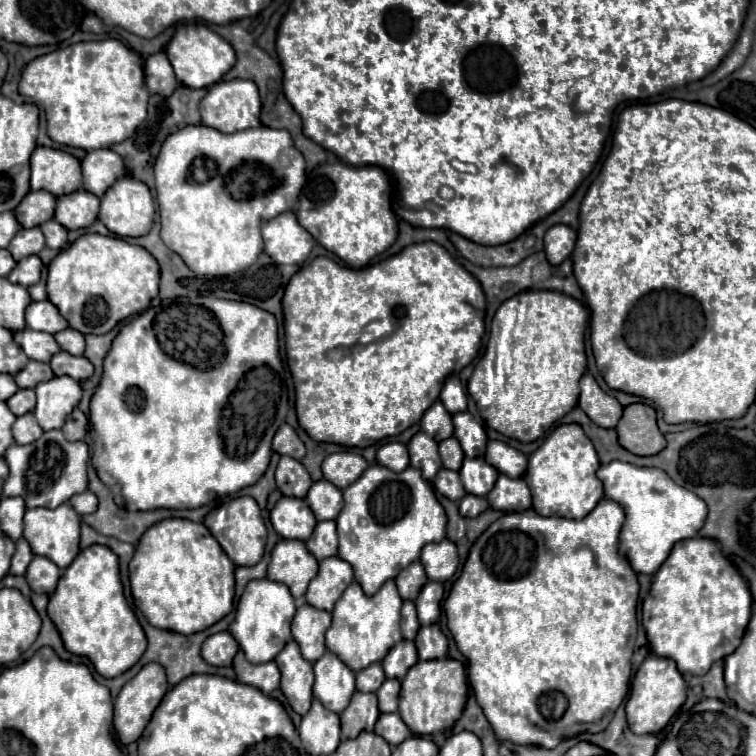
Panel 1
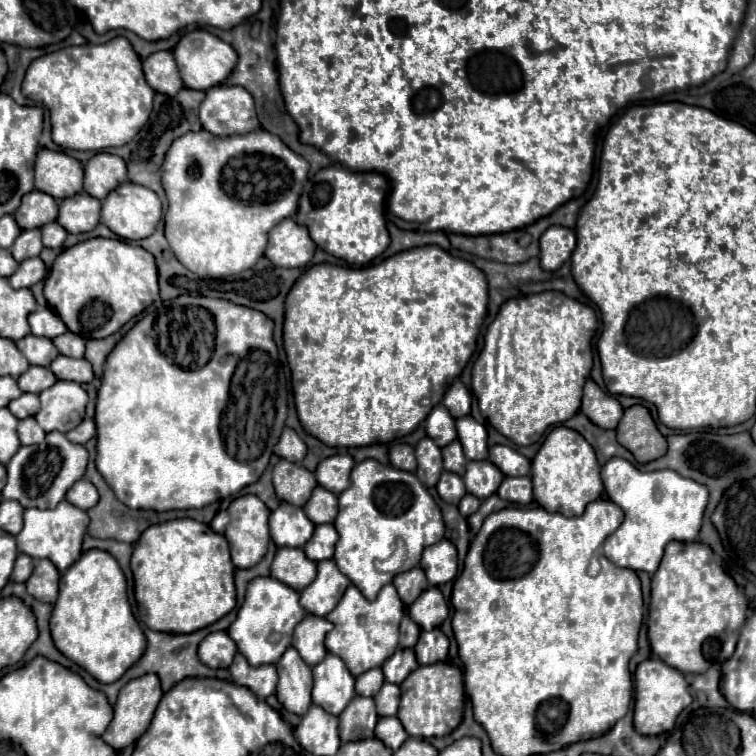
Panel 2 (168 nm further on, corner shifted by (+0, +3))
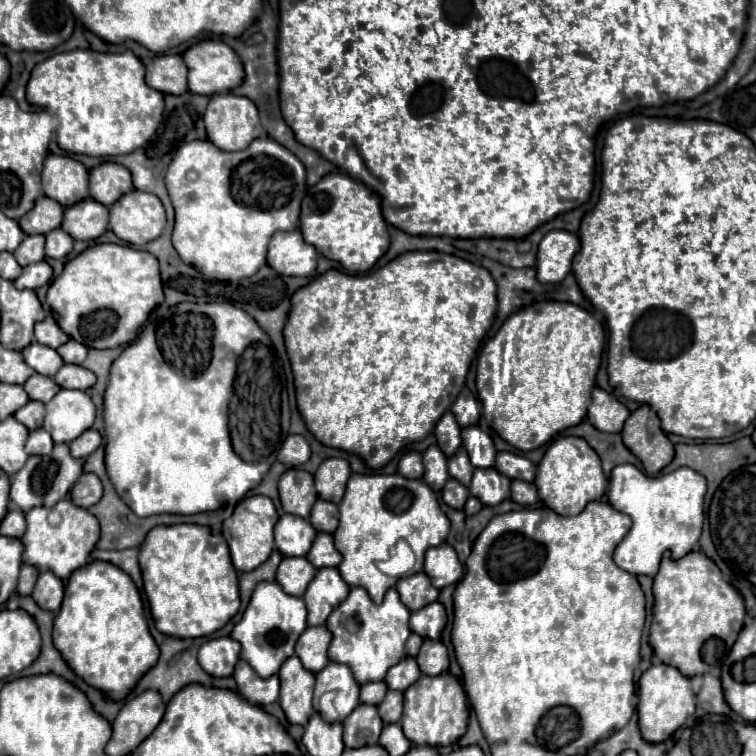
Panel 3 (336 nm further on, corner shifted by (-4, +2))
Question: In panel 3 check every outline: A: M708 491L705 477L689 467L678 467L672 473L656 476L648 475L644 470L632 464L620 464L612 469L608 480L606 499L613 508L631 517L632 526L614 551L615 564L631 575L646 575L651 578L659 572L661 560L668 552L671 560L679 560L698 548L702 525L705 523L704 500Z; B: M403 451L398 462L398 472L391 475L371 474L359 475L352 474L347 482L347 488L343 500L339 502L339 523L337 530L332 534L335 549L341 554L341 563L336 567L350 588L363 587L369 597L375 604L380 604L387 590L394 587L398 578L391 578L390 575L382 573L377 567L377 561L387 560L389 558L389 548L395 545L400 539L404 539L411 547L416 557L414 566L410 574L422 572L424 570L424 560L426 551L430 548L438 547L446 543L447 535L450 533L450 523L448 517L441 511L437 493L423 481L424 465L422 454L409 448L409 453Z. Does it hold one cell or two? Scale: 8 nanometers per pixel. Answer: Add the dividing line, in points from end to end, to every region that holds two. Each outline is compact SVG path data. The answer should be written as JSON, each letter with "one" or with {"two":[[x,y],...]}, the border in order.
{"A":"one","B":{"two":[[397,472],[407,478],[419,478],[421,480]]}}

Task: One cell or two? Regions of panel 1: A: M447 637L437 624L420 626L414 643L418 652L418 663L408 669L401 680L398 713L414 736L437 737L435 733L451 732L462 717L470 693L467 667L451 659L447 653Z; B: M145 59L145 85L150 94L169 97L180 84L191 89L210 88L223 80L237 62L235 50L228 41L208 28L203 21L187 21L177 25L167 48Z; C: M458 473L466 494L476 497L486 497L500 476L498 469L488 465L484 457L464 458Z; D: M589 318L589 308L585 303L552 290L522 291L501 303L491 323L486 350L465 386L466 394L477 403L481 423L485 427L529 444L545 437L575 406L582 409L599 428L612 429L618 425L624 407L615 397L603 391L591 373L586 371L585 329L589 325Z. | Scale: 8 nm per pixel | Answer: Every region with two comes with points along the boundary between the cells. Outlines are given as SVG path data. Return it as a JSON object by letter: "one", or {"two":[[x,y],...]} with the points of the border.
{"A":{"two":[[448,657],[433,659],[419,660]]},"B":{"two":[[164,51],[175,78],[180,83]]},"C":"one","D":{"two":[[586,372],[579,379],[578,405]]}}

